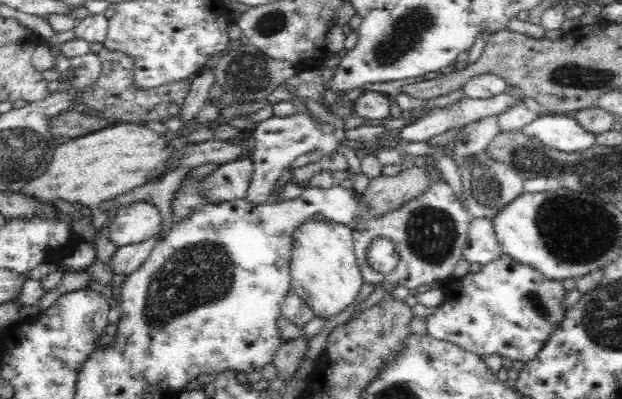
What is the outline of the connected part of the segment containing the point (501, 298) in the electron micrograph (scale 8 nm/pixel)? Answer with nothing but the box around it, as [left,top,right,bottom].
[425,254,568,362]

